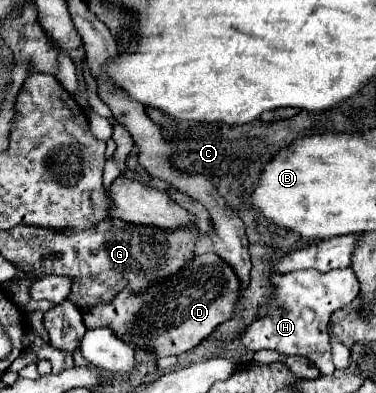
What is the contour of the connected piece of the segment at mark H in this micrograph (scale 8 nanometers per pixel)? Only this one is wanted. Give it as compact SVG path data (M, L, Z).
M351 267L347 269L333 269L329 273L319 273L315 269L303 269L303 271L291 271L285 275L275 275L271 277L271 303L269 311L263 319L257 319L247 327L247 331L241 335L243 345L251 351L257 353L261 349L273 349L283 355L301 355L307 359L315 359L315 355L321 355L323 351L329 351L331 355L331 345L329 345L329 317L333 311L349 305L355 299L355 273Z

